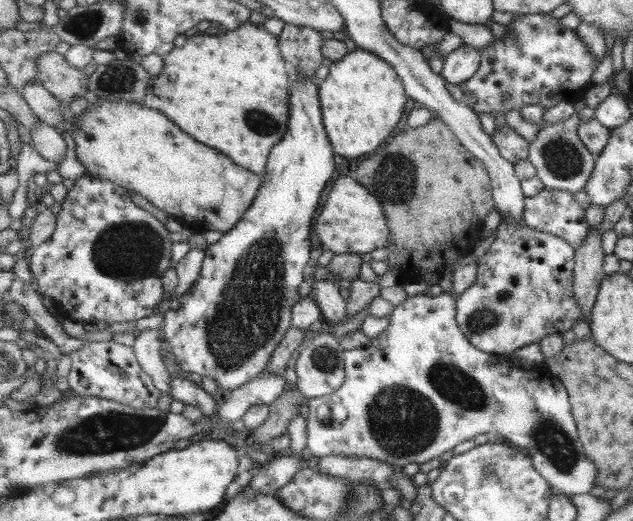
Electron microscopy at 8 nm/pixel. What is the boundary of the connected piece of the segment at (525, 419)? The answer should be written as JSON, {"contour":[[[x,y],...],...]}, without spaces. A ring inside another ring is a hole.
{"contour":[[[438,290],[409,296],[400,305],[394,307],[394,313],[390,315],[391,324],[389,324],[387,330],[384,330],[383,334],[372,338],[369,346],[347,350],[343,353],[344,362],[346,363],[345,367],[347,368],[347,381],[345,381],[345,385],[331,395],[315,397],[308,401],[308,407],[310,408],[310,416],[308,417],[310,428],[309,456],[316,462],[330,456],[376,459],[376,461],[391,465],[391,468],[403,469],[410,463],[427,463],[435,459],[435,457],[443,455],[445,451],[451,451],[453,447],[462,442],[472,440],[479,434],[492,432],[498,435],[499,440],[522,451],[530,459],[534,469],[547,481],[551,489],[563,492],[563,495],[589,493],[589,490],[595,487],[596,470],[584,455],[576,423],[571,414],[571,404],[566,387],[557,376],[542,375],[535,370],[518,368],[515,364],[511,364],[508,354],[490,354],[471,344],[469,338],[461,332],[459,324],[455,320],[455,313],[457,313],[455,301],[456,299],[451,294]],[[333,407],[335,409],[339,407],[339,409],[345,411],[345,419],[341,421],[341,425],[333,425]]]}

